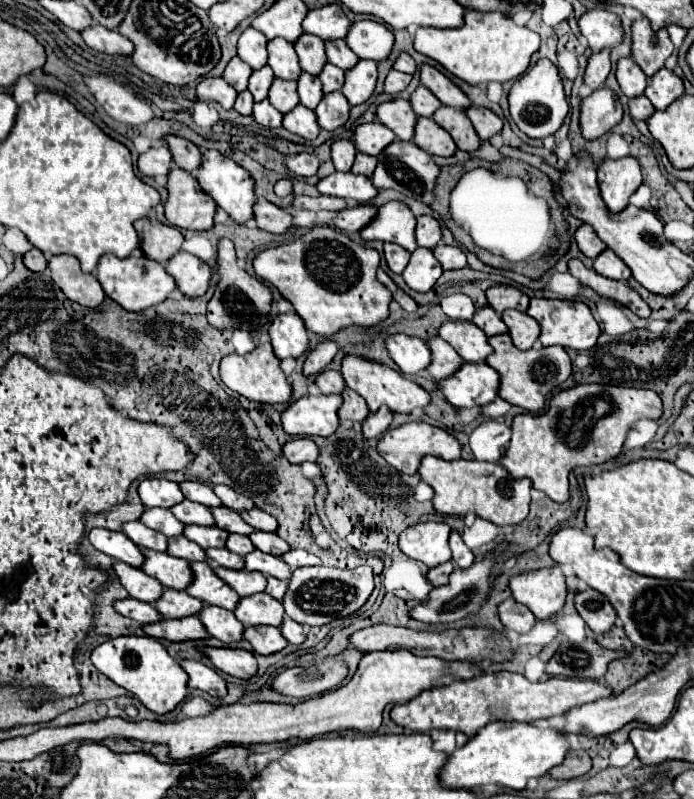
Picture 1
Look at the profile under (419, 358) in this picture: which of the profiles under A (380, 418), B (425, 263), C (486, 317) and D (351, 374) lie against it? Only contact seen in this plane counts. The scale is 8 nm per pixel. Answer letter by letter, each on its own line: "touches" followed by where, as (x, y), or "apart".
A: apart
B: apart
C: apart
D: touches (405, 374)

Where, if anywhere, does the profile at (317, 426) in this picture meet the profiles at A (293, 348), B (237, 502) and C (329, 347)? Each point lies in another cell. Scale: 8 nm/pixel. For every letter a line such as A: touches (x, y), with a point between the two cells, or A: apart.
A: apart
B: apart
C: apart

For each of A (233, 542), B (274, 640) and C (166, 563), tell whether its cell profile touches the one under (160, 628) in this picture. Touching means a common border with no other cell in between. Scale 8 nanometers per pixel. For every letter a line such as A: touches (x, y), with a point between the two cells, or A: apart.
A: apart
B: apart
C: apart

